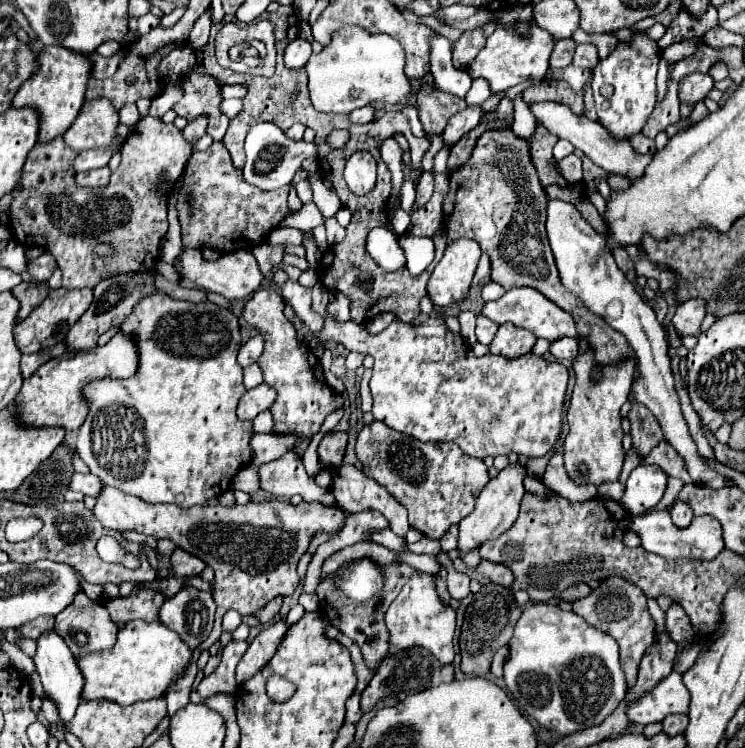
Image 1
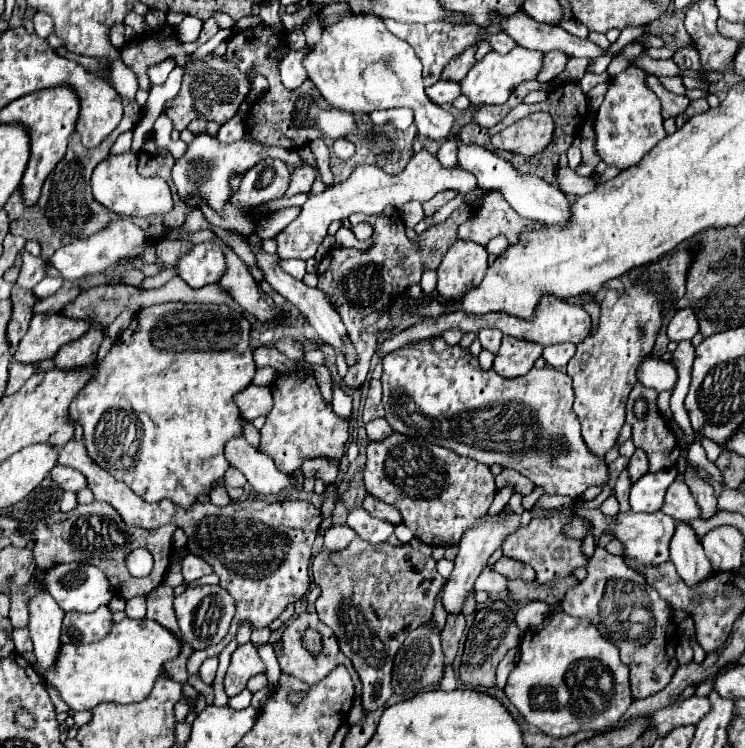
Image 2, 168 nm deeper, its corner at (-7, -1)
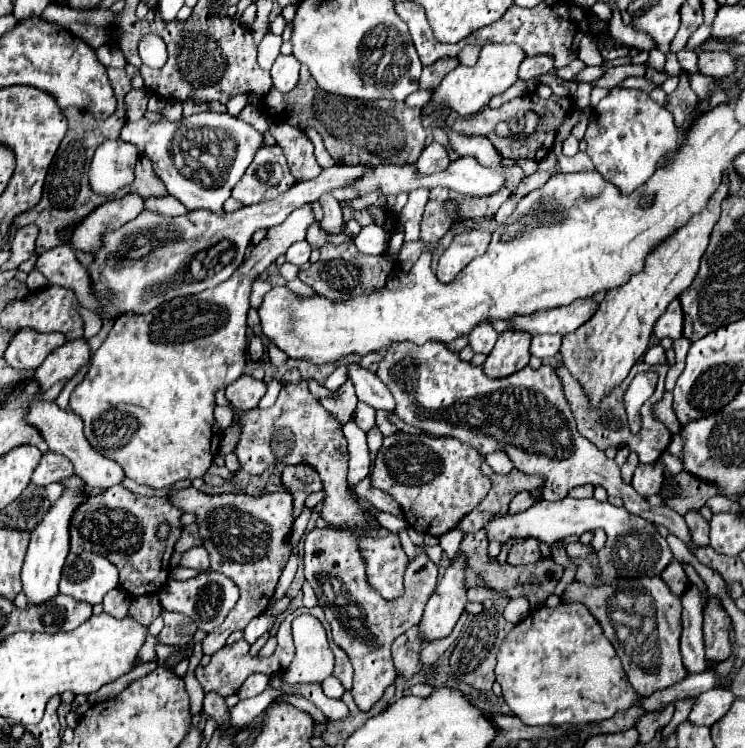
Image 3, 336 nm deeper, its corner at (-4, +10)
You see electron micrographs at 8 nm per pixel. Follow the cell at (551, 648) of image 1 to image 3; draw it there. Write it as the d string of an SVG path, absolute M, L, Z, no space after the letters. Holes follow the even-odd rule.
M562 602L556 608L542 606L532 610L522 622L518 622L512 632L504 638L498 652L496 664L496 682L502 686L502 696L510 706L512 714L518 716L528 726L560 726L560 724L590 724L612 718L616 712L628 710L632 704L642 702L642 708L648 712L664 710L664 706L682 700L696 698L702 692L718 684L718 676L712 668L700 674L688 674L680 684L674 684L666 690L658 690L652 696L640 696L628 684L620 658L616 656L612 644L602 636L602 628L596 618L588 612L584 604Z

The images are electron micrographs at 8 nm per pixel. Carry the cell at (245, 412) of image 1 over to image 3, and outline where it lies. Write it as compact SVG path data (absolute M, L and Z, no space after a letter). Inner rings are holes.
M242 374L238 380L226 386L226 398L236 410L252 410L258 406L260 398L266 394L266 384L254 380L248 374Z

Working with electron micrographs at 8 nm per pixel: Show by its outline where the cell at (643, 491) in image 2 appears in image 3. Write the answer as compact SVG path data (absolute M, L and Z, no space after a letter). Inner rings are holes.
M656 462L656 464L638 464L636 472L634 472L634 478L632 478L632 488L648 498L652 494L656 494L662 486L662 480L664 480L664 466L662 462Z

